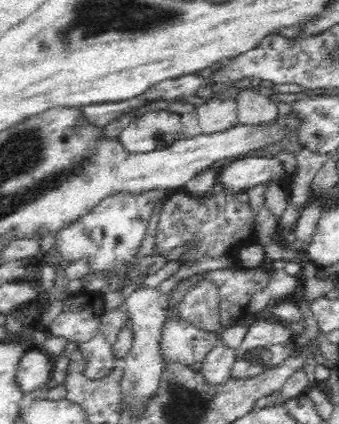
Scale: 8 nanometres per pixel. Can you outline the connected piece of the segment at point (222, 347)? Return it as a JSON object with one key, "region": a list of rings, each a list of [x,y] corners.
{"region":[[[218,339],[218,343],[212,345],[204,354],[201,361],[201,370],[208,379],[214,380],[214,382],[224,382],[228,379],[227,371],[235,357],[236,347]]]}

